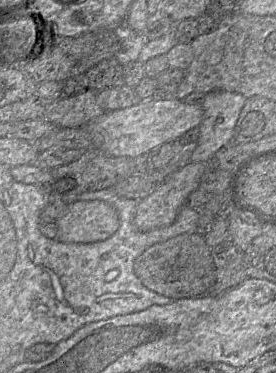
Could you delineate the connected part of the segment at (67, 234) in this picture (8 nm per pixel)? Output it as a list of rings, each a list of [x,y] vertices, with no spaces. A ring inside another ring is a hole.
[[[79,200],[69,205],[67,212],[58,220],[58,240],[66,243],[92,243],[111,237],[119,228],[116,209],[101,200]]]

